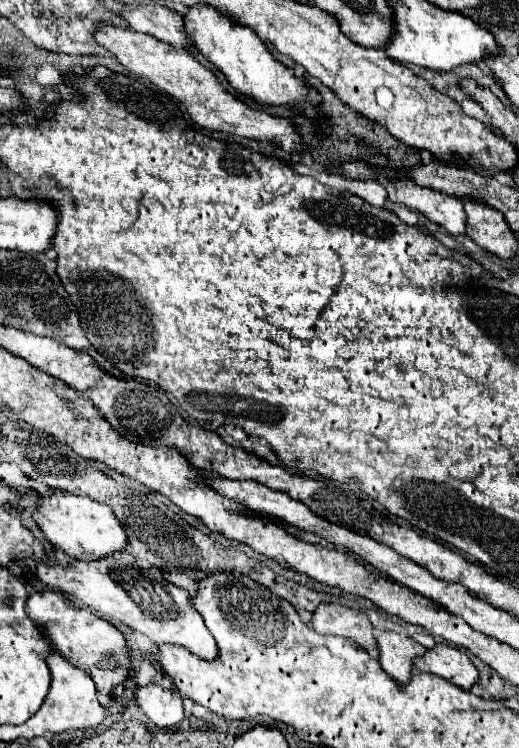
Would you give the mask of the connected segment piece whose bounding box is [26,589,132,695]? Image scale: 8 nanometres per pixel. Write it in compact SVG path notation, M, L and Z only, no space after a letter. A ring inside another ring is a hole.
M52 589L34 591L26 603L26 613L36 623L44 625L54 649L66 657L72 665L86 671L100 693L112 693L114 687L124 685L130 679L130 647L126 635L106 619L96 617L88 609L76 609L64 601L64 595Z

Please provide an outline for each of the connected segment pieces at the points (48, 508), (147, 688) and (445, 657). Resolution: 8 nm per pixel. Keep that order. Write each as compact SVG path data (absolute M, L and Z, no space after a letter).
M50 491L40 497L40 509L34 513L34 521L44 531L46 539L54 545L64 549L70 557L78 561L98 561L102 557L110 557L110 553L122 551L128 545L126 529L116 519L114 511L90 497L78 497L62 491Z
M150 683L136 687L136 701L142 713L160 729L178 725L184 719L184 705L178 691L168 691Z
M438 643L434 649L426 651L426 655L418 657L414 661L414 667L416 667L416 671L438 675L438 677L462 687L464 691L470 691L472 685L478 683L478 679L480 679L480 673L472 665L468 655L460 649L444 645L444 643Z

